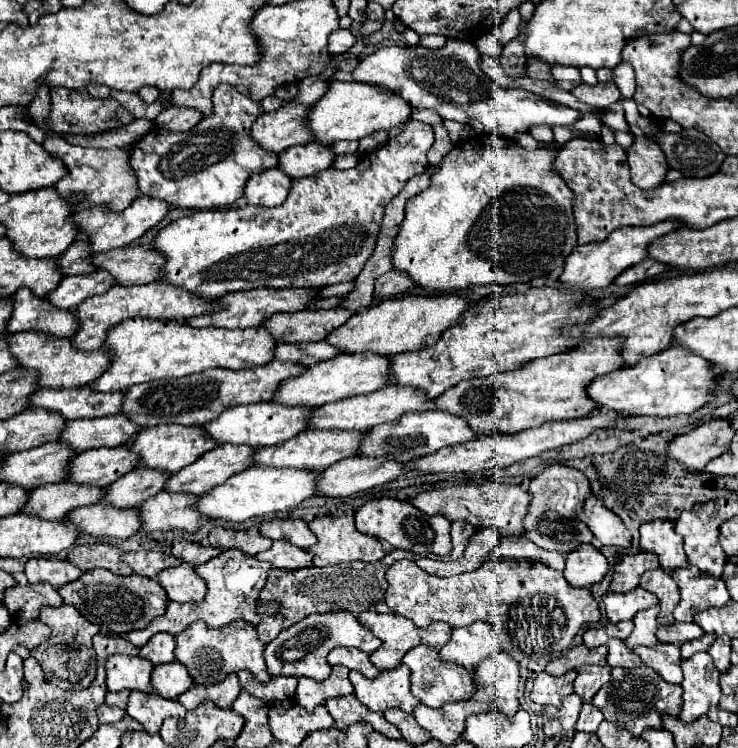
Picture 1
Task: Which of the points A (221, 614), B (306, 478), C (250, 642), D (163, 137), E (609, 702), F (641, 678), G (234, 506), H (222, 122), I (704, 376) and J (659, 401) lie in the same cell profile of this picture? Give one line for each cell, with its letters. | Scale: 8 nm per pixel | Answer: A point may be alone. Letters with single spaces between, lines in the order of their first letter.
A
B G
C
D H
E F
I J

